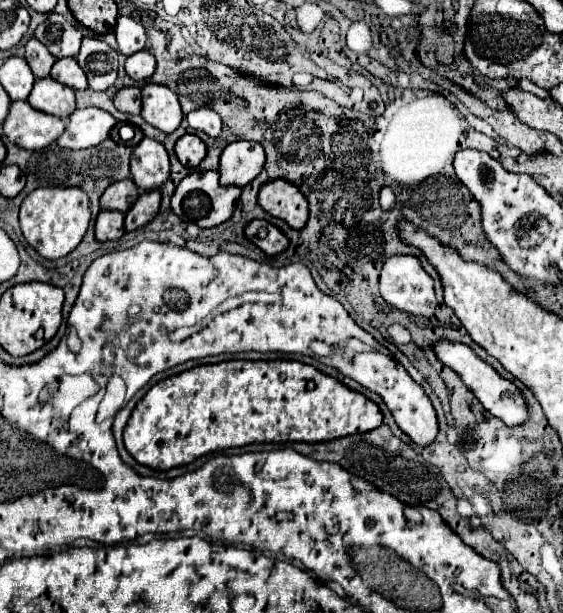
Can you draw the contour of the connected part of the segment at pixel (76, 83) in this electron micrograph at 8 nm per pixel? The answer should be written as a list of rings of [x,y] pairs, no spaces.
[[[60,58],[56,60],[56,64],[52,66],[50,76],[74,90],[82,90],[86,88],[86,74],[84,70],[78,66],[78,62],[74,58]]]

